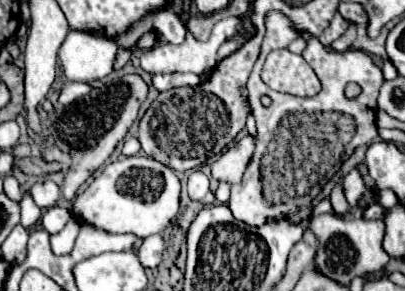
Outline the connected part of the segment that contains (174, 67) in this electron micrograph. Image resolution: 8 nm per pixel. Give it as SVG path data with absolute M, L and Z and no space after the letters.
M227 17L227 19L221 19L213 31L211 31L211 37L205 41L205 43L197 43L193 35L187 35L187 41L179 47L171 45L171 43L165 43L165 41L159 41L155 47L151 49L145 49L141 53L141 67L149 73L195 73L195 75L203 75L205 71L209 71L215 63L217 63L217 49L227 41L227 37L233 37L241 27L241 19L239 17Z

